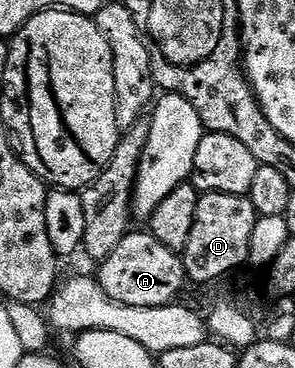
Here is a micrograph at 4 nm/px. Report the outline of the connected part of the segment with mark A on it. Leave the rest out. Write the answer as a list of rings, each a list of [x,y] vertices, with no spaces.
[[[129,231],[128,236],[118,242],[114,254],[99,261],[98,279],[102,290],[106,290],[114,302],[122,302],[126,306],[149,308],[173,303],[186,285],[183,259],[174,250],[166,250],[166,246],[162,246],[151,232],[136,231]]]

